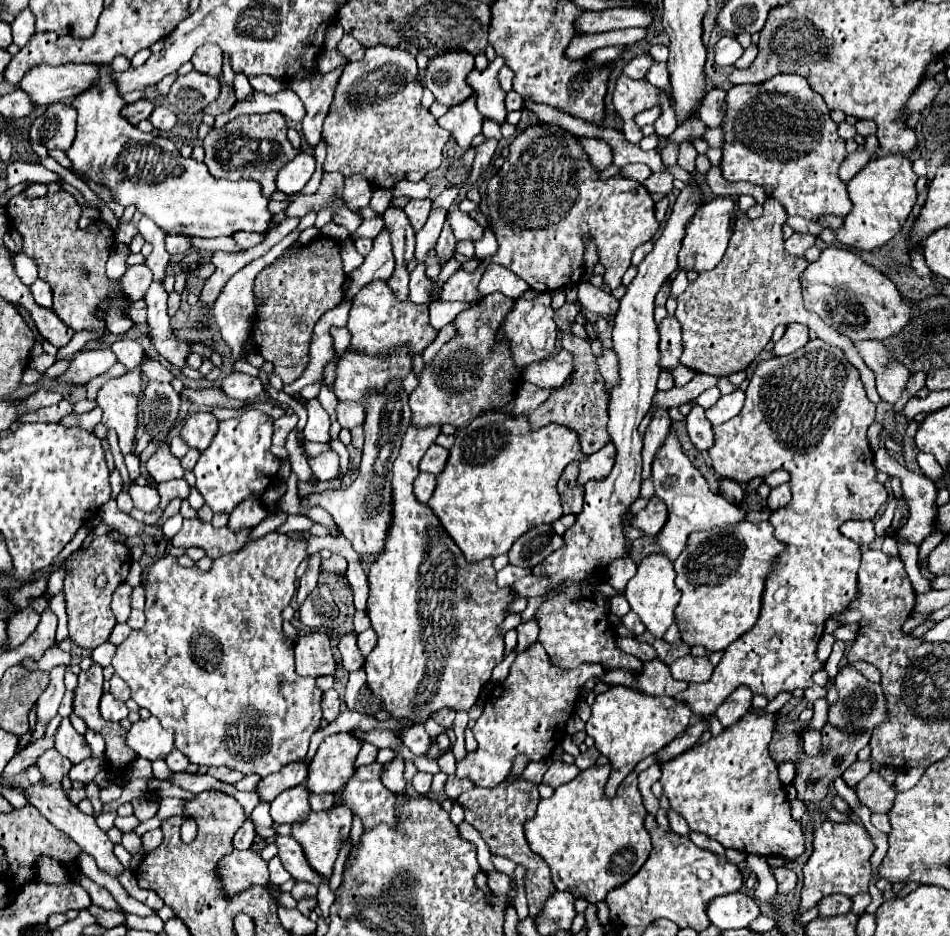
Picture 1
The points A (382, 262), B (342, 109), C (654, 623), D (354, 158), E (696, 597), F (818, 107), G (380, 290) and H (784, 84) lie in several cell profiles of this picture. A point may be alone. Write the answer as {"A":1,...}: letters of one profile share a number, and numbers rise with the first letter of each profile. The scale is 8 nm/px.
{"A":1,"B":2,"C":3,"D":2,"E":4,"F":5,"G":6,"H":5}

